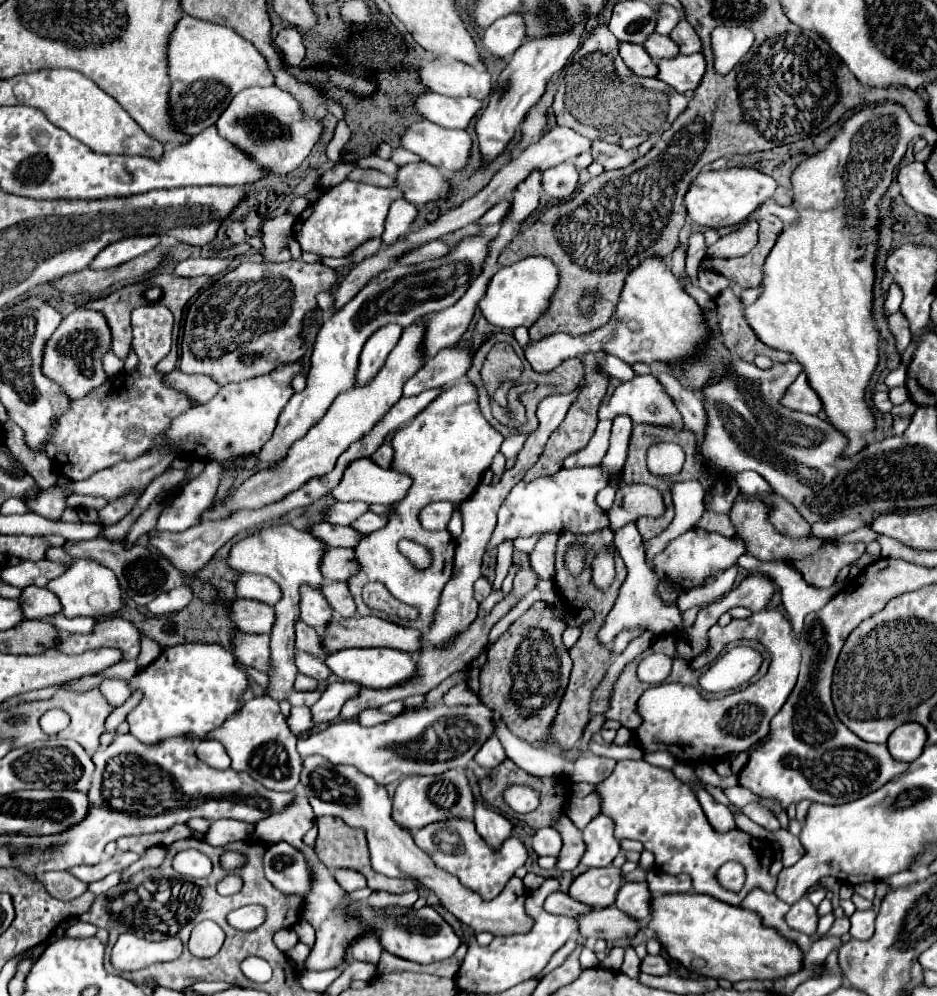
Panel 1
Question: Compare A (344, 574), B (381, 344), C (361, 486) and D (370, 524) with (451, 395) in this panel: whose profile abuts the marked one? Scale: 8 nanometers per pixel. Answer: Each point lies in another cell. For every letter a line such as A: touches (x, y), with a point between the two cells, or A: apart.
A: touches (357, 562)
B: apart
C: touches (409, 487)
D: touches (380, 528)

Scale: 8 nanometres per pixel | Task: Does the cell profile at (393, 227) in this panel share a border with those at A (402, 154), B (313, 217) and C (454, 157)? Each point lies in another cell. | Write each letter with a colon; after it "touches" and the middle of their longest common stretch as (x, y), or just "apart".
A: apart
B: touches (387, 215)
C: apart

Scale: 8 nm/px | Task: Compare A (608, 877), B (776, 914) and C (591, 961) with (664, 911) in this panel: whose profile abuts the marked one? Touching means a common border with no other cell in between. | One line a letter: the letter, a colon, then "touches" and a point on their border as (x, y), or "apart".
A: apart
B: touches (774, 927)
C: apart

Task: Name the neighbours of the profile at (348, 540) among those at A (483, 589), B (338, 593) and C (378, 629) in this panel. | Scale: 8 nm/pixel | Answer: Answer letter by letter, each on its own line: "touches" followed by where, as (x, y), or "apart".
A: apart
B: apart
C: apart

